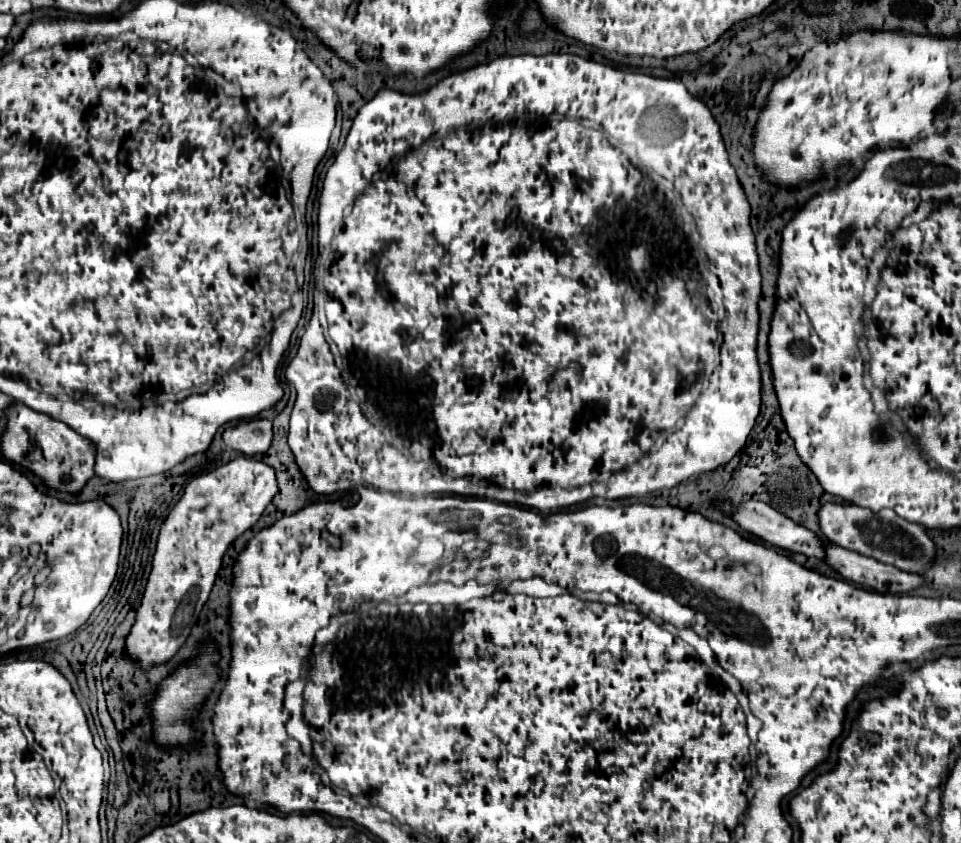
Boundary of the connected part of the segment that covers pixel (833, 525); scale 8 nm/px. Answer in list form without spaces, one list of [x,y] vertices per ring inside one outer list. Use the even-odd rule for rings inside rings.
[[[826,502],[818,510],[820,520],[820,532],[828,542],[840,544],[842,548],[860,552],[864,556],[872,556],[874,560],[880,560],[884,564],[896,566],[906,572],[922,572],[930,566],[934,556],[934,544],[928,538],[926,530],[920,528],[920,524],[912,524],[892,510],[880,510],[872,512],[868,508],[860,508],[856,504],[836,504]]]

